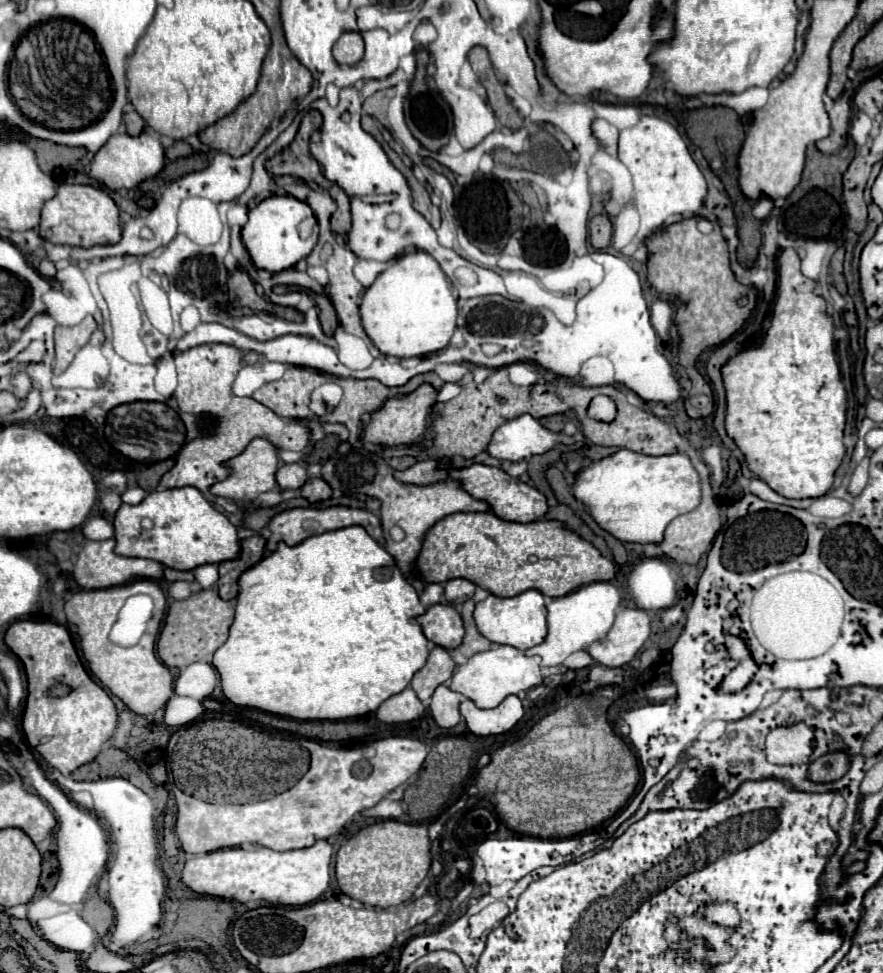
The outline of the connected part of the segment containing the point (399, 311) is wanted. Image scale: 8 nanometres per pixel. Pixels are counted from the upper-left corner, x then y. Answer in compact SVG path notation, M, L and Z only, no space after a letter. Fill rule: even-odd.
M408 252L400 256L388 270L384 270L374 284L364 292L360 302L360 318L366 334L374 342L374 346L386 354L396 358L414 358L414 356L428 356L438 350L444 350L456 330L456 298L452 296L452 284L442 272L440 264L428 252Z

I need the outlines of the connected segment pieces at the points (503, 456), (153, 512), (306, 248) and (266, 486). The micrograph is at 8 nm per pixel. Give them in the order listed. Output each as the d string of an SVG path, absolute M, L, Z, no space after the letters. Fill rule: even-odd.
M522 414L502 424L488 444L488 454L498 460L528 460L536 454L546 454L558 444L558 434L542 426L534 416Z
M172 488L150 492L140 504L122 504L114 514L116 554L128 558L148 558L174 570L194 570L204 564L220 564L240 556L236 526L218 512L196 488ZM142 520L152 520L152 528L142 528Z
M272 196L262 200L254 210L250 210L248 224L242 228L242 242L254 266L268 272L280 272L280 270L292 268L296 262L306 258L318 242L318 228L314 226L312 234L302 238L300 224L312 216L314 214L310 206L292 196Z
M254 438L242 454L238 454L236 458L232 458L228 462L228 466L230 466L230 476L224 482L218 482L210 488L210 492L216 496L224 496L224 498L232 498L232 500L254 500L262 492L274 490L278 486L276 484L278 452L276 452L276 446L264 438Z

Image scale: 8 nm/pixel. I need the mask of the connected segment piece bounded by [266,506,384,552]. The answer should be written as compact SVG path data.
M332 506L332 508L294 508L294 510L284 510L280 514L276 514L268 528L272 532L272 536L268 538L266 542L266 548L270 552L276 550L278 542L286 542L288 546L296 546L300 542L304 542L306 538L310 536L316 536L316 534L322 534L322 532L330 532L330 530L338 530L338 528L346 528L346 526L364 526L364 530L380 544L384 546L384 534L382 534L382 526L380 526L380 518L374 516L372 512L368 510L358 510L358 508L346 508L346 506Z

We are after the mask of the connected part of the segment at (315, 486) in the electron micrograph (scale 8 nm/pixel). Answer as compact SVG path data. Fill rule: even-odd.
M308 478L306 484L302 486L302 496L308 502L322 502L322 500L328 500L332 496L332 488L322 478Z

